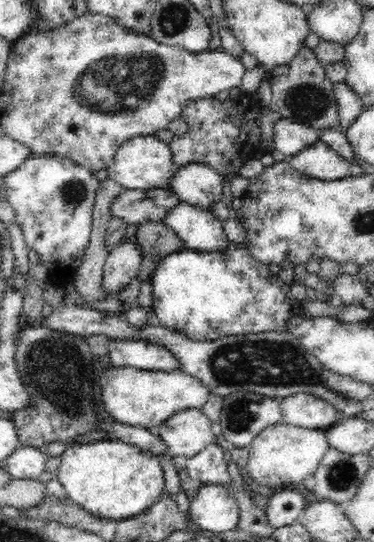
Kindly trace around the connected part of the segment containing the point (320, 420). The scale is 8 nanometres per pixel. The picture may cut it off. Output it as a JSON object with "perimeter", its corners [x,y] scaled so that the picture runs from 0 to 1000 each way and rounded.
{"perimeter":[[[781,727],[749,740],[749,779],[770,784],[872,795],[920,771],[896,749],[834,727]]]}

